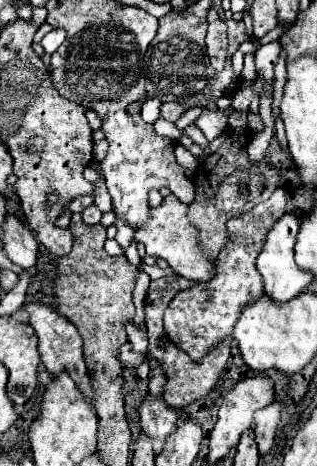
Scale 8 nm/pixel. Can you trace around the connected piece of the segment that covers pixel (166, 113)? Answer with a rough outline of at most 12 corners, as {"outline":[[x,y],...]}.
{"outline":[[164,103],[162,117],[172,121],[180,119],[188,107],[180,103]]}

